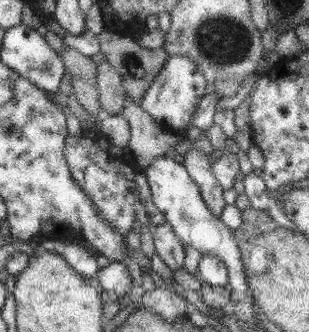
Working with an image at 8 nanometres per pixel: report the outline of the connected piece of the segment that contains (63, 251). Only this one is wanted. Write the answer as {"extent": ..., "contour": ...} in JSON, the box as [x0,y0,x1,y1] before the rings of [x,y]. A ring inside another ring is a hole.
{"extent":[42,240,98,279],"contour":[[[46,240],[42,244],[42,249],[50,253],[56,252],[77,274],[87,279],[98,275],[97,258],[80,246],[72,246],[72,243],[60,244],[58,240]]]}

